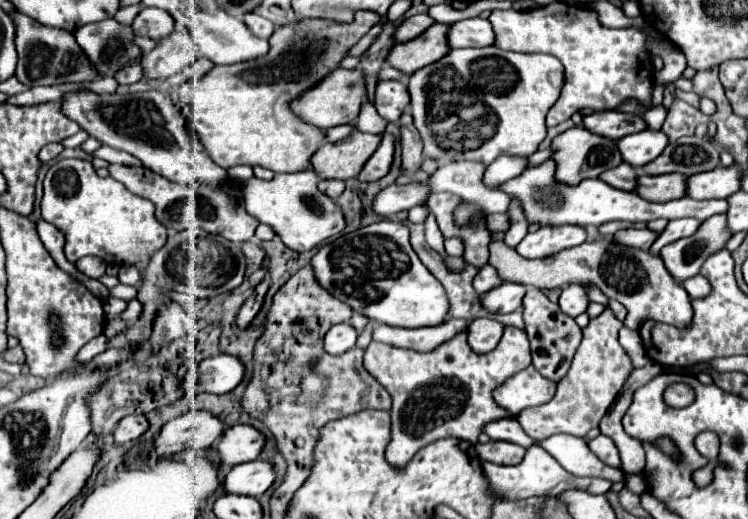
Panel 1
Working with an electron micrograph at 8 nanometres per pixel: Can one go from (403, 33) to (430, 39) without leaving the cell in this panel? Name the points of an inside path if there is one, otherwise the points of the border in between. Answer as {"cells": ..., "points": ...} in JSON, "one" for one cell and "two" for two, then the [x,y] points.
{"cells":"two","points":[[397,42],[413,41],[437,22]]}

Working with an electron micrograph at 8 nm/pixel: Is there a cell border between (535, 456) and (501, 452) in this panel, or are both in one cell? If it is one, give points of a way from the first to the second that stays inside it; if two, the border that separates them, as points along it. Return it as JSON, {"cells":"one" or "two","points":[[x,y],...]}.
{"cells":"two","points":[[482,462],[489,461],[490,463],[495,463],[496,465],[518,466],[524,460],[527,448]]}

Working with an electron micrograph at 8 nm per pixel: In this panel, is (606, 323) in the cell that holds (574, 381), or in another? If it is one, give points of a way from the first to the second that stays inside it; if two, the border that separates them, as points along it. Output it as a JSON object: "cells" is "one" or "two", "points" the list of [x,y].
{"cells":"one","points":[[576,369],[600,338]]}

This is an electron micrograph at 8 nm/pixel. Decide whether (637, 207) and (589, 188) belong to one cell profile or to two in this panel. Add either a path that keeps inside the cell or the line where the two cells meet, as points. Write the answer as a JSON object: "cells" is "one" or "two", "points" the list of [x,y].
{"cells":"one","points":[[633,211],[596,202]]}

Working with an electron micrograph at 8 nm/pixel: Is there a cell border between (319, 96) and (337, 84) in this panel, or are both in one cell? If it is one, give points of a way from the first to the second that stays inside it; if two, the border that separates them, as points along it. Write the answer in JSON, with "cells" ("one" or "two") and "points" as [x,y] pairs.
{"cells":"one","points":[[327,87]]}

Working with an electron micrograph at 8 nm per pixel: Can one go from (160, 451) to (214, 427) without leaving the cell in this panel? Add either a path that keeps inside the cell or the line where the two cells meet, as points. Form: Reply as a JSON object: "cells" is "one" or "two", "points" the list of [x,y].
{"cells":"one","points":[[185,436]]}

